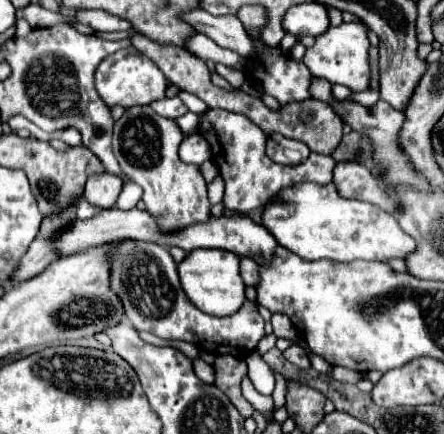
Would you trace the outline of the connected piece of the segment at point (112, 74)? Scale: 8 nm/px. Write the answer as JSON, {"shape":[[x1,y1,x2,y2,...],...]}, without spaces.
{"shape":[[127,47,121,49,113,55,109,55,95,71,95,89,101,95,101,99,105,101,105,105,111,109,115,105,121,107,135,107,135,105,151,105,157,99,165,97,165,89,167,89,167,79,165,75,159,71,159,67,155,67,155,63,151,63,151,59,147,59,145,55,141,55,135,47]]}

